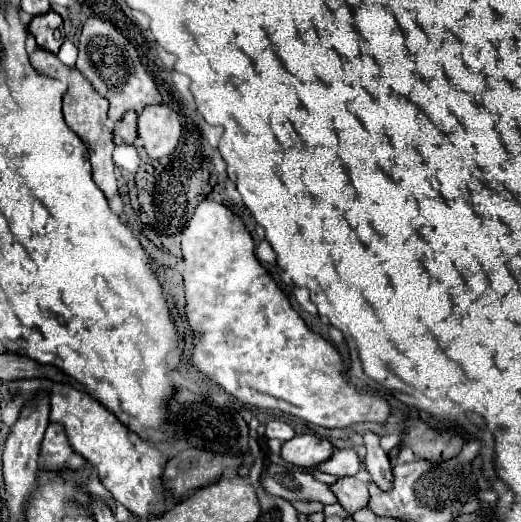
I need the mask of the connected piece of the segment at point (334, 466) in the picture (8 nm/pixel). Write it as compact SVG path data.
M336 450L322 466L316 466L322 472L334 474L334 476L354 476L360 470L360 460L356 452L350 450Z

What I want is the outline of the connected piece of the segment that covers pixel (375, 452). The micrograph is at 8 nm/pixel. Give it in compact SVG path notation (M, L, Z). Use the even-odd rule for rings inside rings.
M364 432L364 446L366 446L364 468L372 476L372 482L380 490L390 490L394 476L388 454L380 448L380 436L376 436L374 432Z

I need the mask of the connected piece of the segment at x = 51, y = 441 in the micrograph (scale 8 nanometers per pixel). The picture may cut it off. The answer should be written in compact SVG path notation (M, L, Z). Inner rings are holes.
M50 422L44 442L42 442L42 462L46 470L56 470L56 472L76 472L86 468L86 460L72 450L68 436L64 432L62 424Z

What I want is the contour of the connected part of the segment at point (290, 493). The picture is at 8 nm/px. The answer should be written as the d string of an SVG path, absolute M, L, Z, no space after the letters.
M270 464L260 476L260 484L268 494L284 500L318 500L322 504L338 502L328 484L314 480L310 472L290 470L284 464Z

